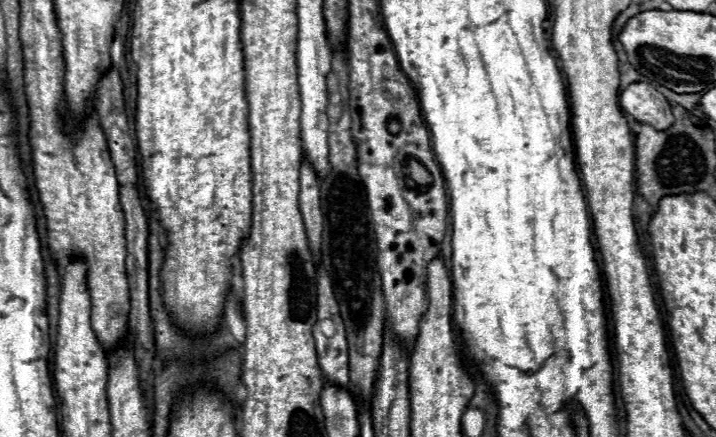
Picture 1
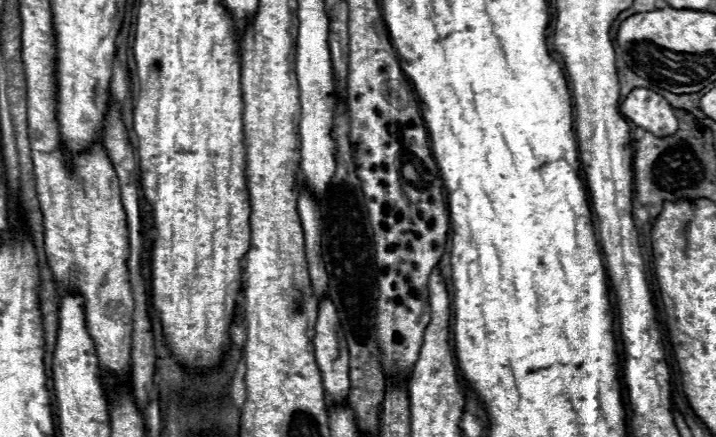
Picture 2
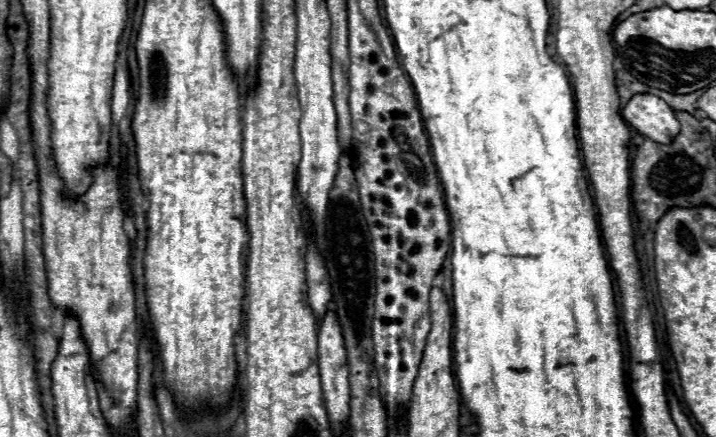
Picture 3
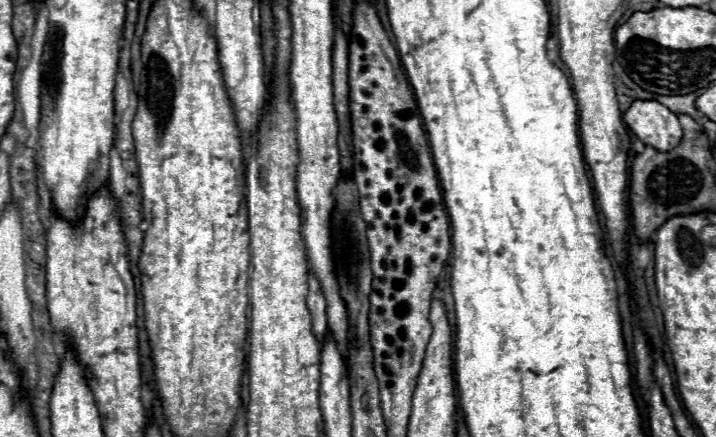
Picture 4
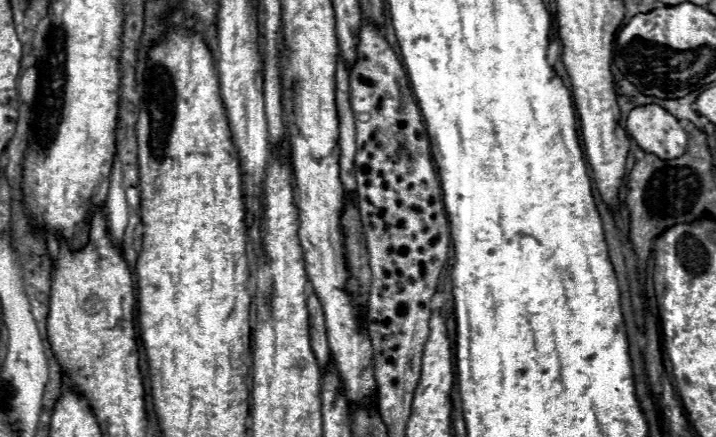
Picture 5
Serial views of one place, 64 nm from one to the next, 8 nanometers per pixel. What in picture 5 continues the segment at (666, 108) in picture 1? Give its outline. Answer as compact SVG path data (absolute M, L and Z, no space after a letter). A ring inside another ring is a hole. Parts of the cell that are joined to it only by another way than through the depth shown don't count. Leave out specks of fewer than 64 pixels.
M656 104L636 106L628 114L626 130L644 152L656 154L660 160L686 154L688 136L680 120Z

